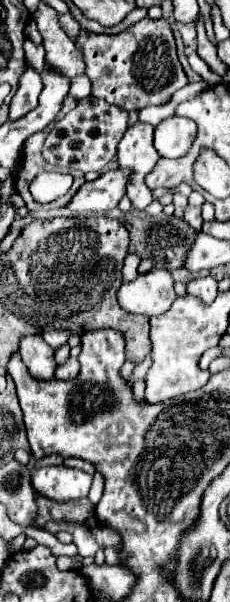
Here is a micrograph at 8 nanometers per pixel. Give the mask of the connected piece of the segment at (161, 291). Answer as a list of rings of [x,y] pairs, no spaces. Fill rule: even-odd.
[[[153,269],[145,275],[139,275],[133,283],[123,283],[117,291],[117,299],[119,305],[129,313],[159,317],[167,313],[175,301],[173,279],[167,271]]]

